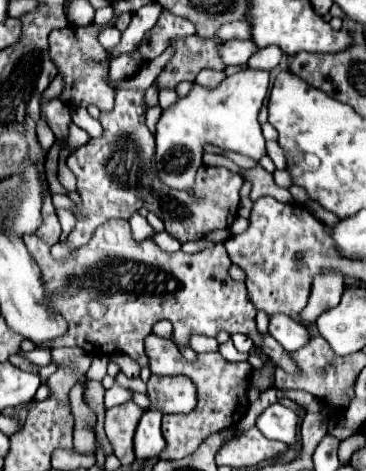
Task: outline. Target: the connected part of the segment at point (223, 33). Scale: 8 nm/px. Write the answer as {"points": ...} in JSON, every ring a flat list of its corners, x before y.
{"points":[[237,21,237,23,225,23,225,27,219,29,217,37,221,41,225,39,251,39,251,23,249,21]]}

